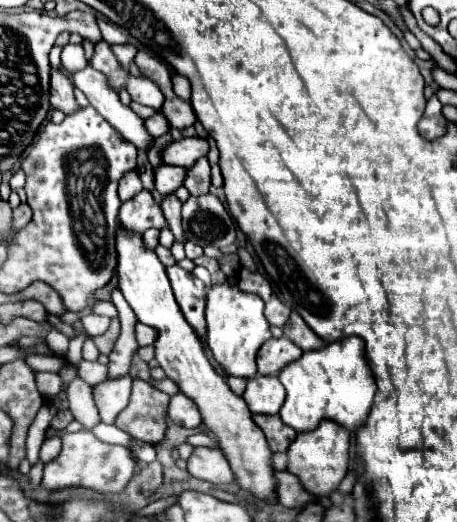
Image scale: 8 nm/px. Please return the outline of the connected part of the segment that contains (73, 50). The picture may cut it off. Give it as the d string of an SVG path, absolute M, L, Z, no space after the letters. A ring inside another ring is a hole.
M66 44L62 50L62 64L68 72L82 70L86 68L86 58L84 58L84 48L82 44Z

